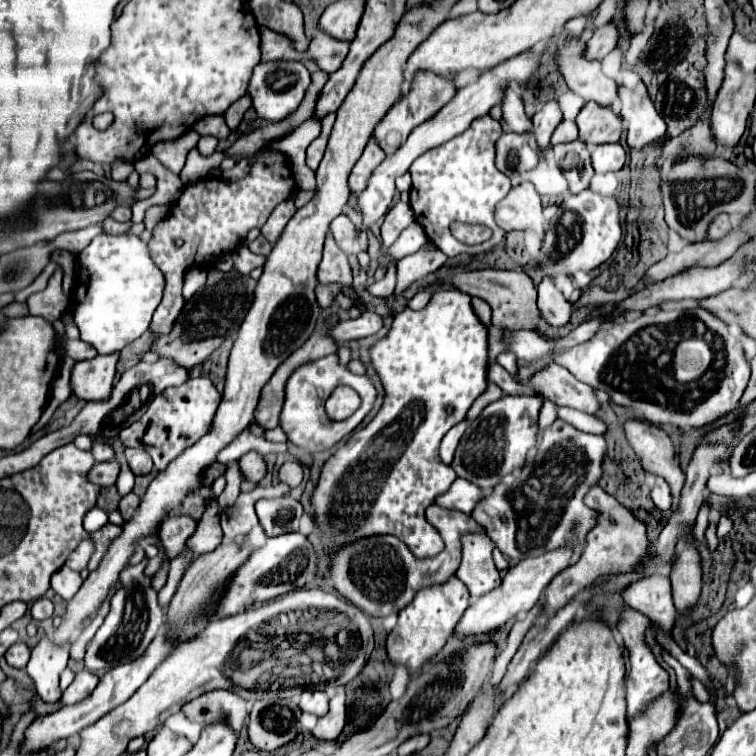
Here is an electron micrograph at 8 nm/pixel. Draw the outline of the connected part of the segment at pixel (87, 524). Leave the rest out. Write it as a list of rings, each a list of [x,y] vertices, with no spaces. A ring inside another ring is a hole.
[[[95,505],[84,517],[83,527],[88,533],[93,533],[101,529],[107,522],[107,513]]]

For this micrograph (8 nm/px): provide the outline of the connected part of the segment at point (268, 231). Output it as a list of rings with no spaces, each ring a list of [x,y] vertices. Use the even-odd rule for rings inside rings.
[[[286,200],[286,202],[282,202],[280,206],[276,206],[274,212],[270,214],[266,226],[264,226],[260,232],[262,232],[262,236],[264,236],[272,246],[278,242],[282,230],[286,228],[286,224],[288,224],[288,220],[294,216],[294,212],[296,212],[294,202],[292,202],[292,200]]]

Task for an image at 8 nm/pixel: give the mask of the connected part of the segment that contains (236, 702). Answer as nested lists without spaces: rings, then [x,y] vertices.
[[[230,690],[204,692],[200,698],[186,702],[182,706],[182,712],[190,722],[198,722],[202,728],[226,722],[228,726],[232,726],[236,734],[240,734],[248,716],[246,702],[238,694],[232,694]]]

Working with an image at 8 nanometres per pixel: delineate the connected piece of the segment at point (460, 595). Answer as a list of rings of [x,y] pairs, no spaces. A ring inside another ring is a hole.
[[[450,576],[444,584],[434,584],[420,590],[416,598],[404,610],[400,610],[398,624],[388,636],[386,650],[390,660],[404,664],[410,670],[410,674],[418,674],[422,664],[430,656],[438,654],[446,644],[448,636],[454,632],[456,622],[460,622],[464,610],[468,608],[468,598],[470,598],[468,588],[456,576]]]

